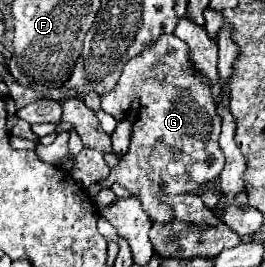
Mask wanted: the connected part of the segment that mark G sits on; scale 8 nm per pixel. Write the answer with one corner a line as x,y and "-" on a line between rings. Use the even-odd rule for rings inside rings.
164,33
124,65
116,87
102,93
102,107
110,95
134,95
140,103
140,111
133,124
128,153
122,157
122,163
110,171
110,177
98,183
102,187
120,183
140,199
142,209
154,223
168,225
174,221
174,211
160,199
164,195
196,193
224,169
224,153
218,145
222,119
216,111
210,79
190,61
190,47
174,33
-
168,55
182,55
182,69
176,65
178,61
168,59

